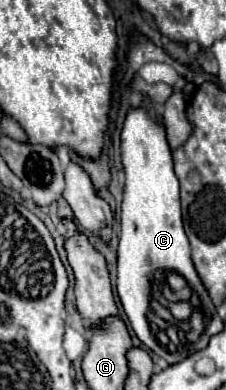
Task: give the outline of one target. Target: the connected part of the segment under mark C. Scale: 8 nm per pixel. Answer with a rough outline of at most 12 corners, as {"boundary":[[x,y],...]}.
{"boundary":[[126,116],[118,296],[138,340],[152,288],[176,272],[210,298],[190,260],[162,124]]}

